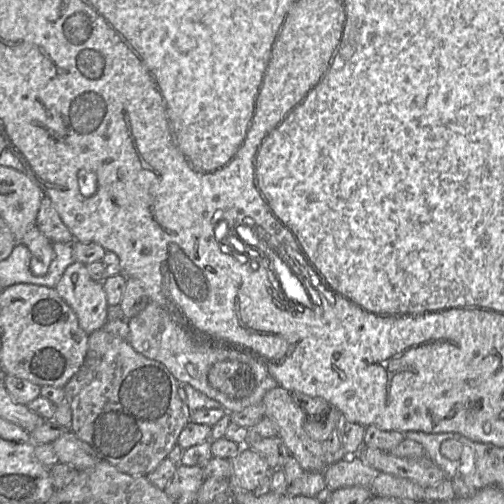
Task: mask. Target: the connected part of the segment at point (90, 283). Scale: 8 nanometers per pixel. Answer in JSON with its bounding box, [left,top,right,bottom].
[55,262,107,335]

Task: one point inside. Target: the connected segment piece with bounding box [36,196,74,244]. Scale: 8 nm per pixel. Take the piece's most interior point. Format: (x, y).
(48, 221)

